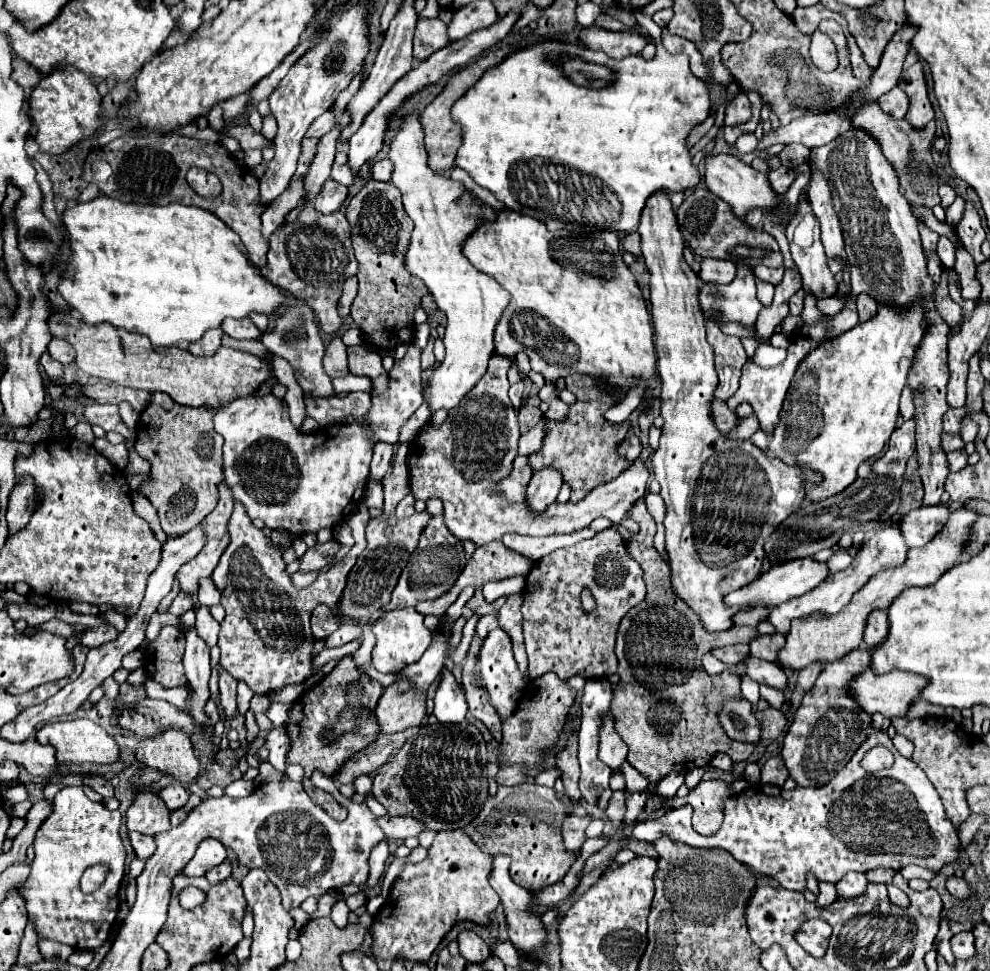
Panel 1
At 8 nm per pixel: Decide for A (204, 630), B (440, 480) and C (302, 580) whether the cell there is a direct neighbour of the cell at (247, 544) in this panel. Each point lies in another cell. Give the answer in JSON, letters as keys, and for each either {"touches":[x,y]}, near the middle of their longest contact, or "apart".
{"A":{"touches":[218,632]},"B":"apart","C":{"touches":[305,586]}}

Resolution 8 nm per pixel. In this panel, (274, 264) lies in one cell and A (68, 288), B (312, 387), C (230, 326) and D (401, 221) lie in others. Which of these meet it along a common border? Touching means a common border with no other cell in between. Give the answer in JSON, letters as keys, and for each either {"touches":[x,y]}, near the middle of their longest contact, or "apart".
{"A":{"touches":[273,283]},"B":{"touches":[310,308]},"C":"apart","D":{"touches":[351,244]}}

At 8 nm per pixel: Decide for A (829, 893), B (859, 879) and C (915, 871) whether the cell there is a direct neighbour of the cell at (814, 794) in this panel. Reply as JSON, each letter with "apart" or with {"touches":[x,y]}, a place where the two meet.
{"A":{"touches":[827,881]},"B":{"touches":[849,872]},"C":{"touches":[918,865]}}

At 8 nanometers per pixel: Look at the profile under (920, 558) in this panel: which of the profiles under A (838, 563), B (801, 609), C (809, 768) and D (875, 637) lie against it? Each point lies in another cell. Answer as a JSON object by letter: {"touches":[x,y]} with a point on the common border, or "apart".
{"A":"apart","B":{"touches":[852,595]},"C":{"touches":[844,655]},"D":{"touches":[866,623]}}

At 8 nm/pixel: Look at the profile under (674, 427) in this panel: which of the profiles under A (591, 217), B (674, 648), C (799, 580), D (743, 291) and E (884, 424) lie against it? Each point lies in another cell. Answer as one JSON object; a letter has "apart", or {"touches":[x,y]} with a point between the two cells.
{"A":{"touches":[645,204]},"B":{"touches":[690,607]},"C":{"touches":[740,588]},"D":{"touches":[700,303]},"E":{"touches":[800,468]}}

